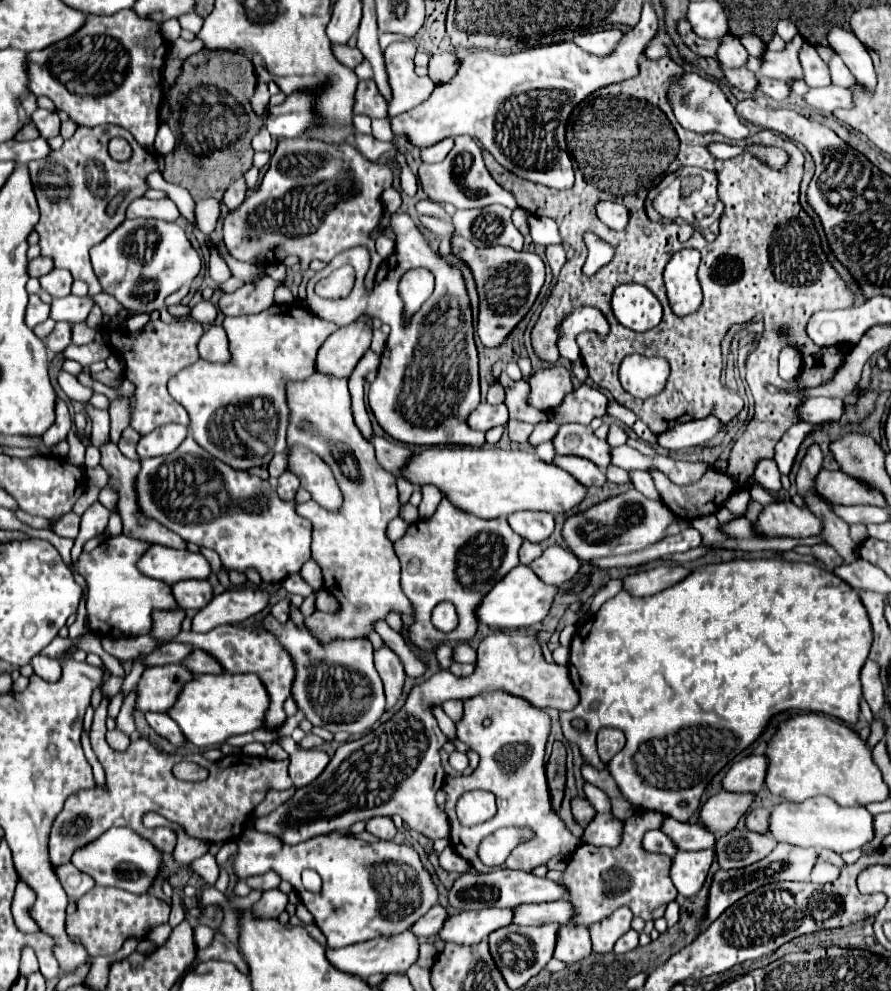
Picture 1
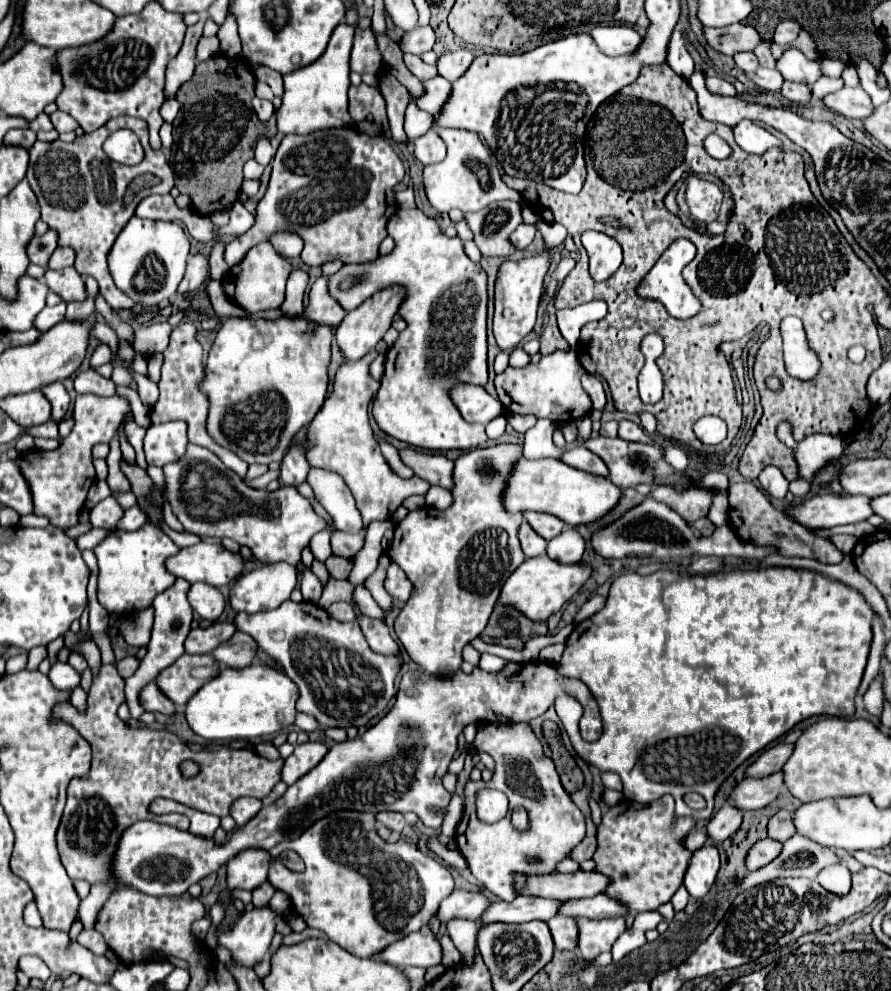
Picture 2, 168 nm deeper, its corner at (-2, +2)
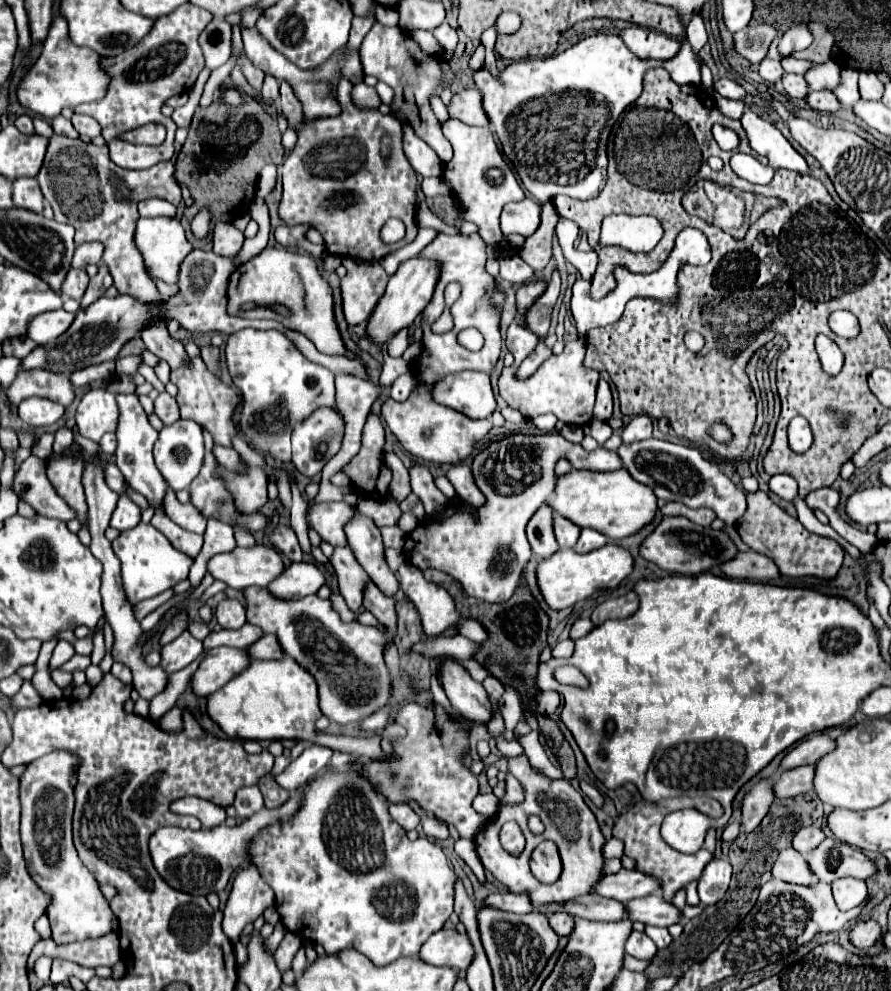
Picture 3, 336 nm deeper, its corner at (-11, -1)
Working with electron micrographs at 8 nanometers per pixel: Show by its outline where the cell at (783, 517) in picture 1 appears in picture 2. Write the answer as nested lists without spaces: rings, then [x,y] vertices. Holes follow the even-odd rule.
[[[820,494],[804,500],[802,504],[788,506],[786,514],[810,530],[834,528],[840,524],[868,520],[874,514],[870,502],[872,498],[868,496]]]

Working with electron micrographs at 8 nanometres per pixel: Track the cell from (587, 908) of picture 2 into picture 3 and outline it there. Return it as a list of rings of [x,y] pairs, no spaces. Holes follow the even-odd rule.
[[[659,893],[627,901],[625,913],[631,921],[641,921],[645,925],[657,925],[657,927],[669,927],[681,919],[679,909],[661,899]]]

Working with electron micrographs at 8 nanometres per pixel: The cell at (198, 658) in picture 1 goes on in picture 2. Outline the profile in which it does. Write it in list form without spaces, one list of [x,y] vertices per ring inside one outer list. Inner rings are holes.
[[[236,632],[236,636],[232,636],[228,642],[222,642],[212,652],[212,656],[216,656],[216,660],[222,666],[244,668],[244,666],[256,662],[256,652],[258,652],[256,640],[252,640],[252,636],[248,636],[244,632]]]

